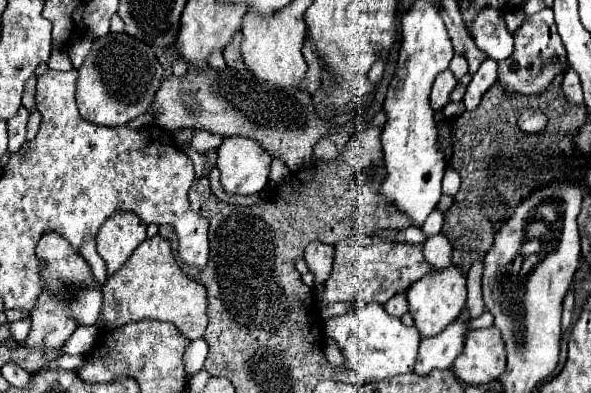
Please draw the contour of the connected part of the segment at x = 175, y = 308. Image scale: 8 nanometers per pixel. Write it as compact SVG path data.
M160 234L146 238L134 254L128 258L126 266L116 274L108 276L102 286L104 304L102 314L96 326L124 326L136 320L164 320L180 328L188 340L196 340L204 334L208 316L206 316L206 290L202 284L194 282L178 266L170 242Z

